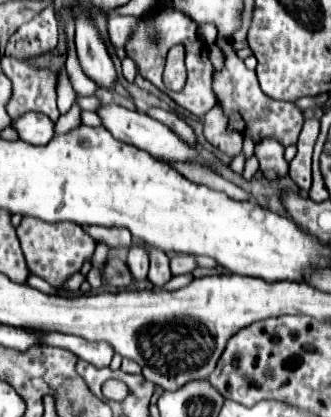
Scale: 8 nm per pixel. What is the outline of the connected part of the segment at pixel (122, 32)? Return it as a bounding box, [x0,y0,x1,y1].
[107,16,135,48]

